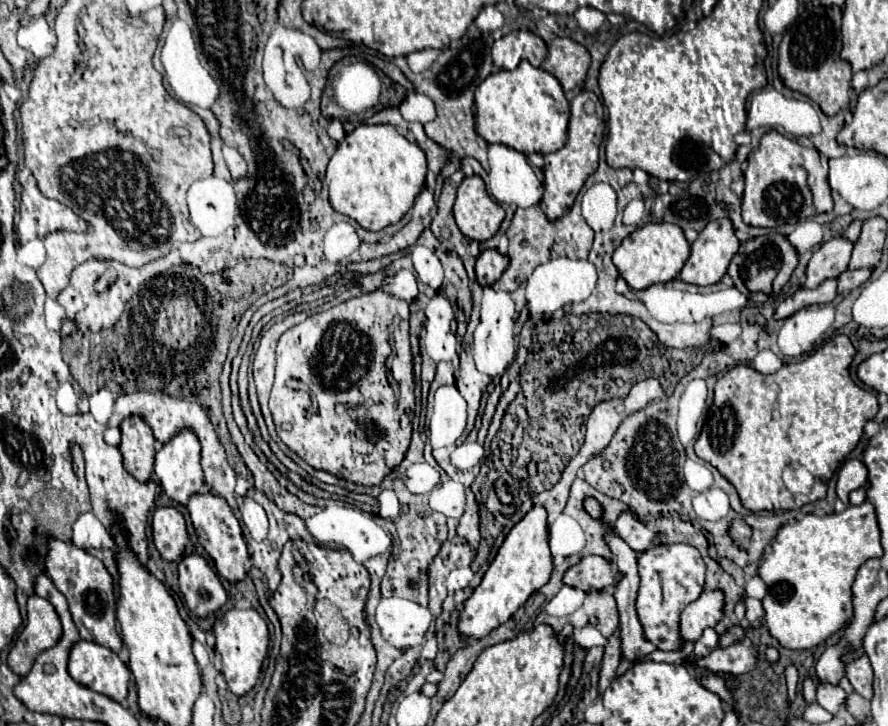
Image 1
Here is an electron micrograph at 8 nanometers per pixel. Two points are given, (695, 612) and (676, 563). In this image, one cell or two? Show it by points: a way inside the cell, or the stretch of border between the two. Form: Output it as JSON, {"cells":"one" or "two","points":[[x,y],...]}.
{"cells":"two","points":[[683,644],[679,632],[680,615],[690,603],[693,603],[700,597],[705,588]]}

